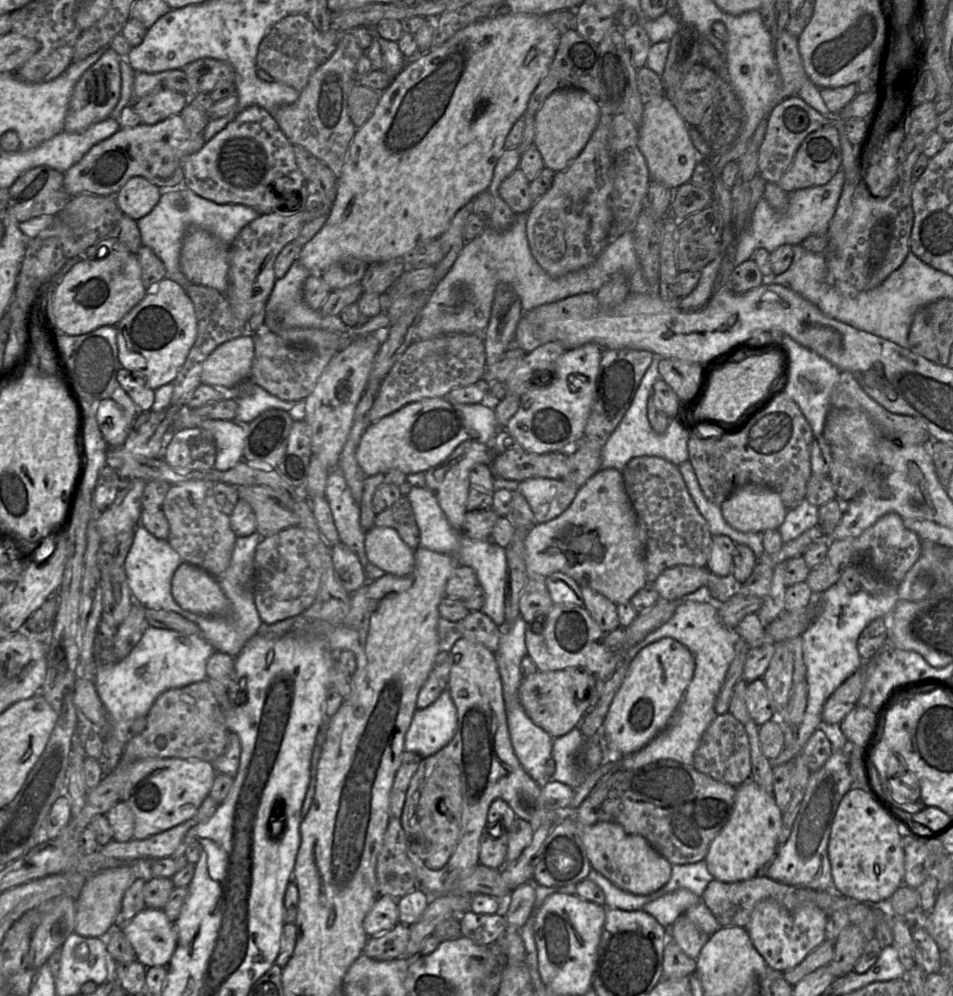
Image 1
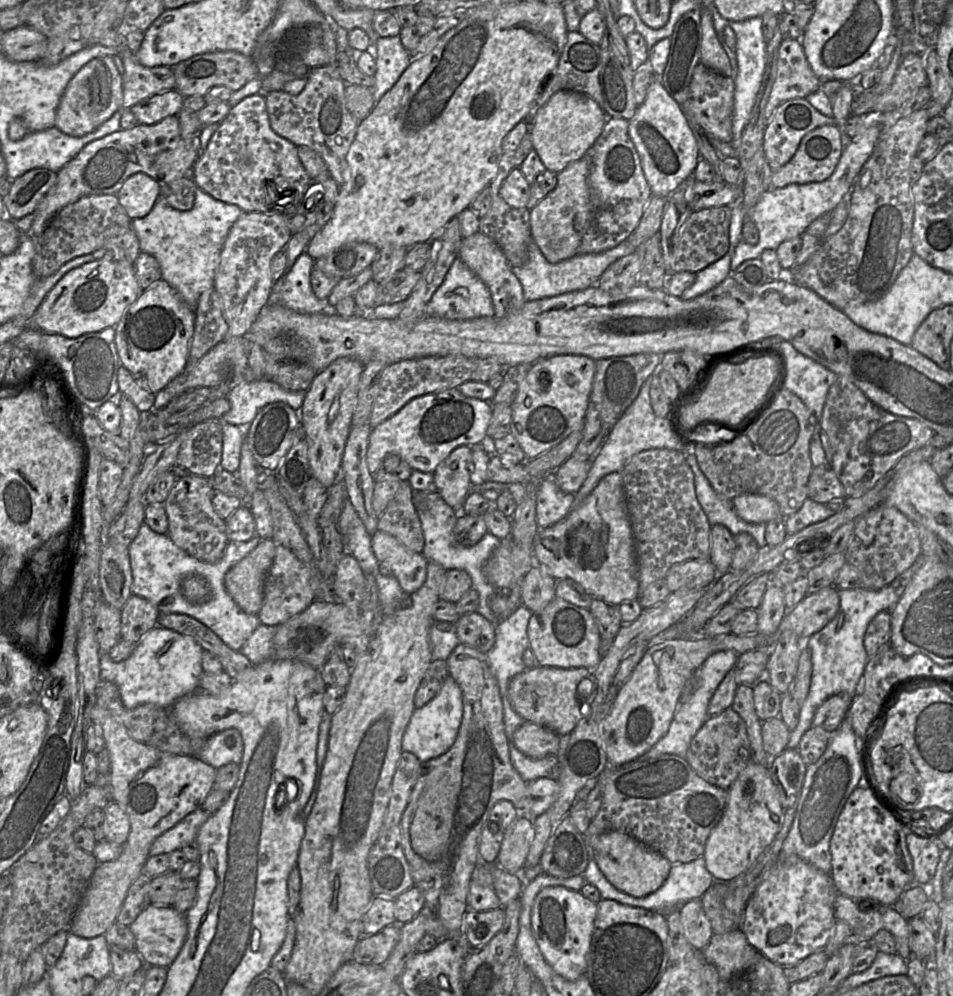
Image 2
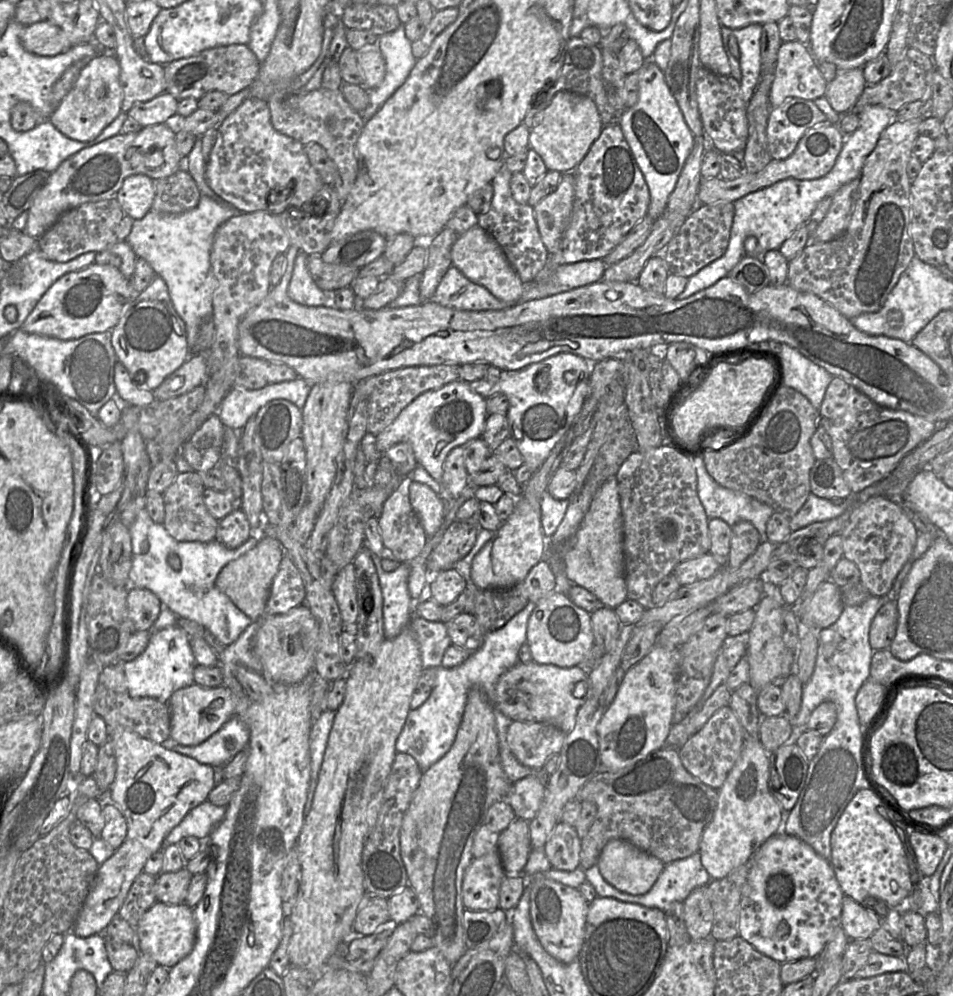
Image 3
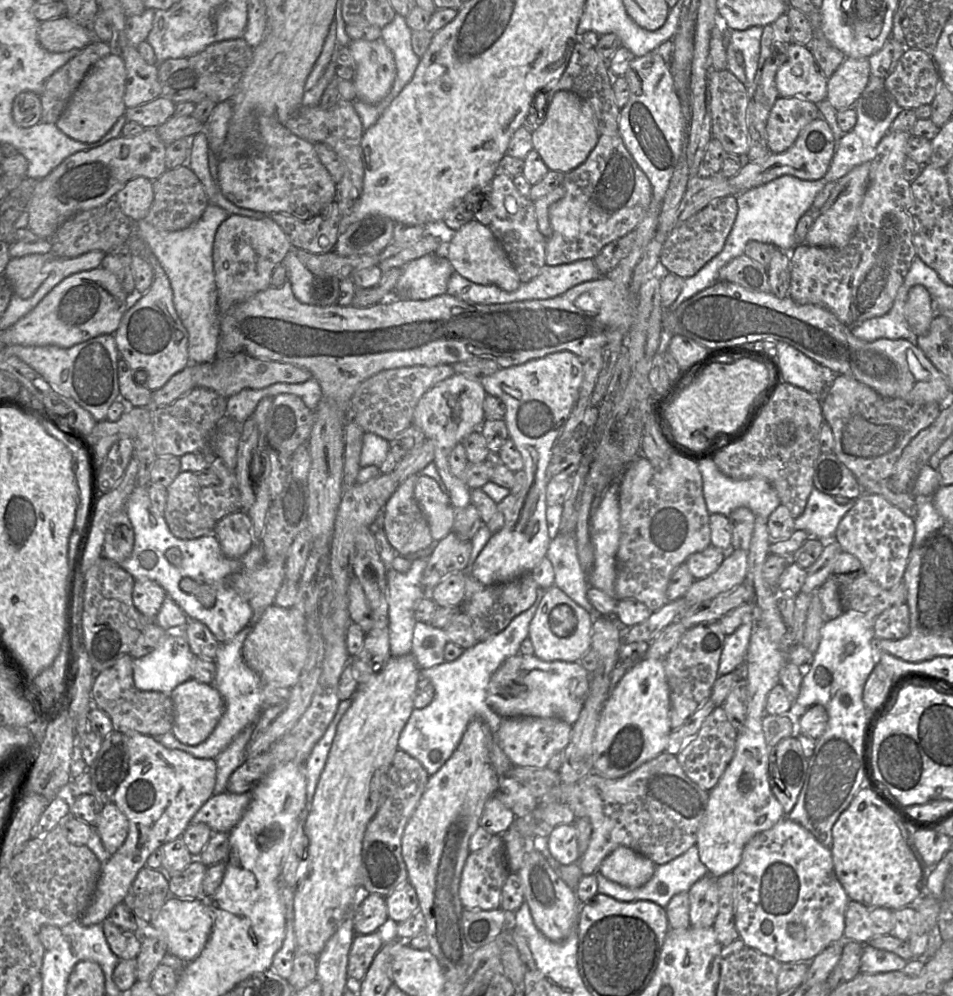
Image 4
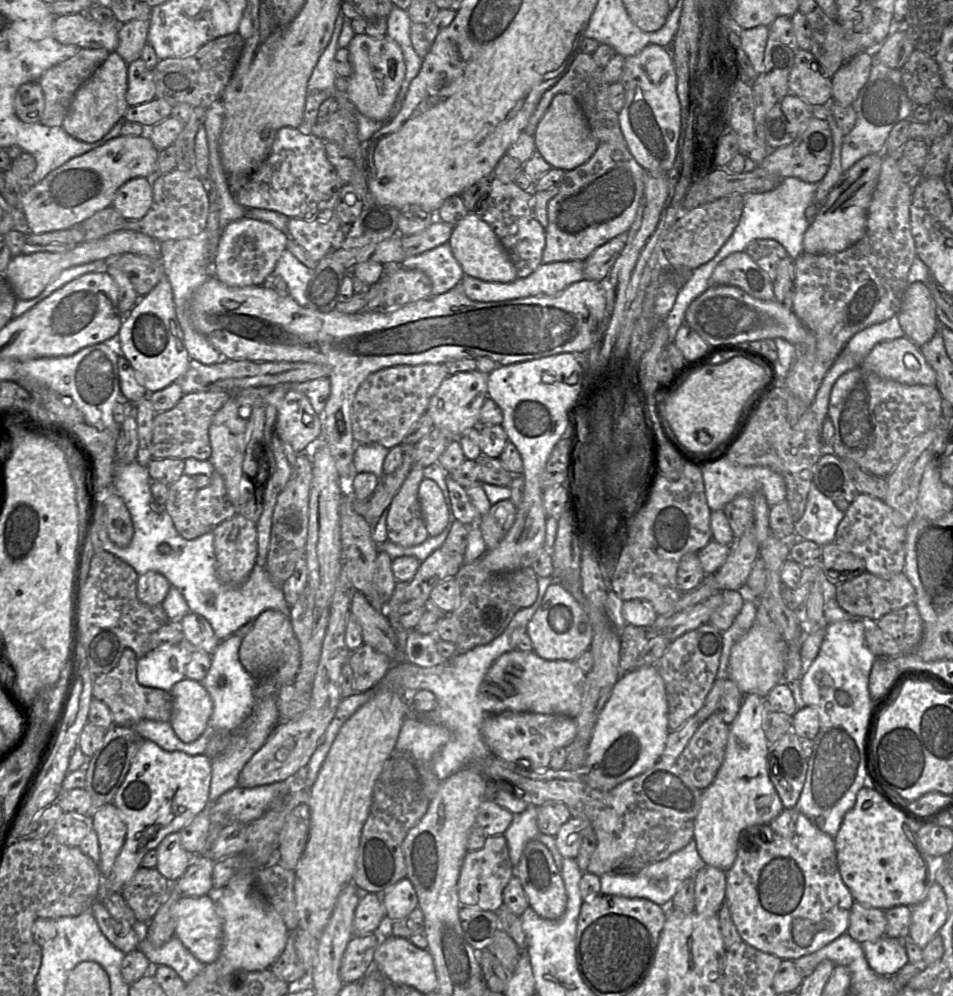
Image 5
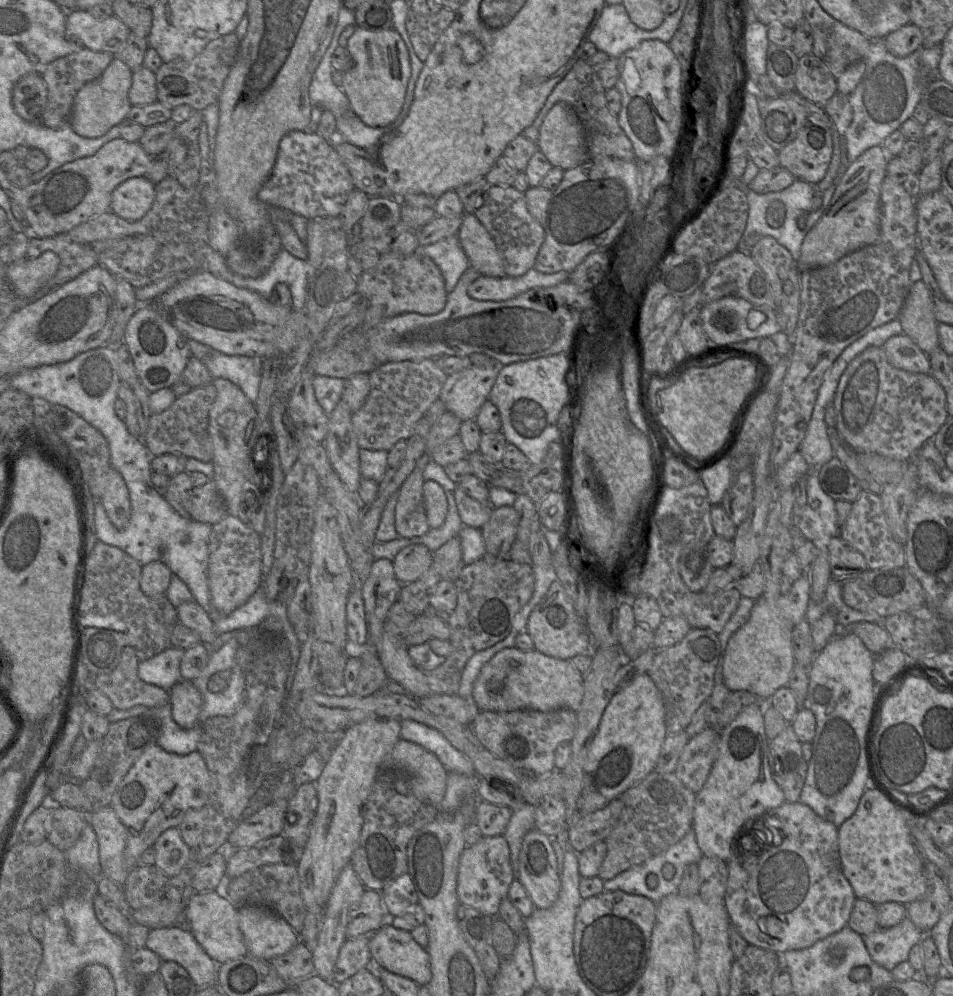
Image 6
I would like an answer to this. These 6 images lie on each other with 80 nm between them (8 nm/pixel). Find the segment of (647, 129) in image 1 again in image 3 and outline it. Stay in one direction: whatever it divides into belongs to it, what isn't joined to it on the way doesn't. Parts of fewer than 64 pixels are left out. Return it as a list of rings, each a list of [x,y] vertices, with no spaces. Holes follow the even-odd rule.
[[[646,62],[635,73],[639,82],[638,100],[618,115],[618,123],[649,188],[647,215],[656,221],[664,213],[668,198],[693,149],[694,136],[665,81],[664,71],[655,62]]]

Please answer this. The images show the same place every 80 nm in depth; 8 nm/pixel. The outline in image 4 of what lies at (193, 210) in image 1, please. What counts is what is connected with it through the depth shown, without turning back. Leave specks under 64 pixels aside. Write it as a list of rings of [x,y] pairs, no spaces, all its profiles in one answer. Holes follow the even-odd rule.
[[[209,202],[202,216],[182,230],[160,230],[145,221],[135,221],[134,235],[146,242],[169,279],[174,307],[188,333],[188,354],[193,364],[210,363],[220,353],[220,317],[212,250],[217,228],[228,215],[226,210]]]

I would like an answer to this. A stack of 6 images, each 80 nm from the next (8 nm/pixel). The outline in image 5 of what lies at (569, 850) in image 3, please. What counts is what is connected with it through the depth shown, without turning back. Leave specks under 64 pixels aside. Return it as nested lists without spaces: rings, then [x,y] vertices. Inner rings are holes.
[[[571,817],[555,835],[555,844],[563,858],[576,859],[581,843],[592,832],[590,822],[583,818]]]

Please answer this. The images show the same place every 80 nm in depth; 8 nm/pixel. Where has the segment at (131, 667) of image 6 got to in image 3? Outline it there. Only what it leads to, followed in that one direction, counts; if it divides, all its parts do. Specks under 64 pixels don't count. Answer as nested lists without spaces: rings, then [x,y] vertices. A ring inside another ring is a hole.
[[[116,662],[102,668],[95,693],[94,712],[102,717],[109,727],[126,727],[138,735],[161,744],[171,737],[171,712],[169,703],[153,697],[130,696],[123,664]]]

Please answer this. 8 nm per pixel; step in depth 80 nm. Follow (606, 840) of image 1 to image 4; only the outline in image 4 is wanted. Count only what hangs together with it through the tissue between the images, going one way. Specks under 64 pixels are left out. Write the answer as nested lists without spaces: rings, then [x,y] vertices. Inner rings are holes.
[[[619,846],[603,860],[599,870],[608,880],[635,889],[644,886],[652,878],[656,866],[635,850]]]

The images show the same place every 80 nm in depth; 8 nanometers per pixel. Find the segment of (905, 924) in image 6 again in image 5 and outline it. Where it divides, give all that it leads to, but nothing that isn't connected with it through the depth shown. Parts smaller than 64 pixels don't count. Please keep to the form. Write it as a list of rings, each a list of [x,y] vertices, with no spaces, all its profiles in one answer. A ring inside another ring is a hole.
[[[883,936],[861,945],[869,967],[876,974],[893,977],[909,963],[903,939]]]

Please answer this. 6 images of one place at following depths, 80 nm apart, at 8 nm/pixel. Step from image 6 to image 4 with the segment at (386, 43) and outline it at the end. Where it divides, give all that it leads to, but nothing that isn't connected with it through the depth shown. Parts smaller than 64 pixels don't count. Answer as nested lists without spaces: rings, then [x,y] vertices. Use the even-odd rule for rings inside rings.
[[[382,39],[354,40],[348,45],[356,63],[352,80],[357,99],[369,104],[380,102],[391,90],[396,77],[396,65],[391,50]]]

